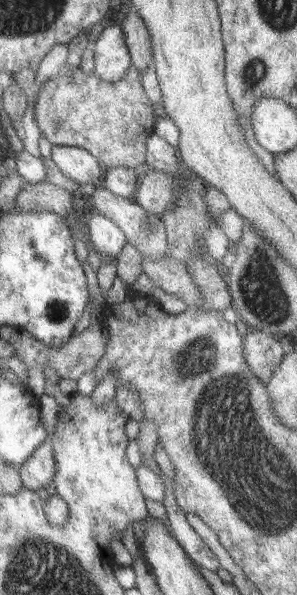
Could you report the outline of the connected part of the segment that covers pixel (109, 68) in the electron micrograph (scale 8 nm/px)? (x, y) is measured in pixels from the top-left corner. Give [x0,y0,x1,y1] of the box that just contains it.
[94,25,132,83]

